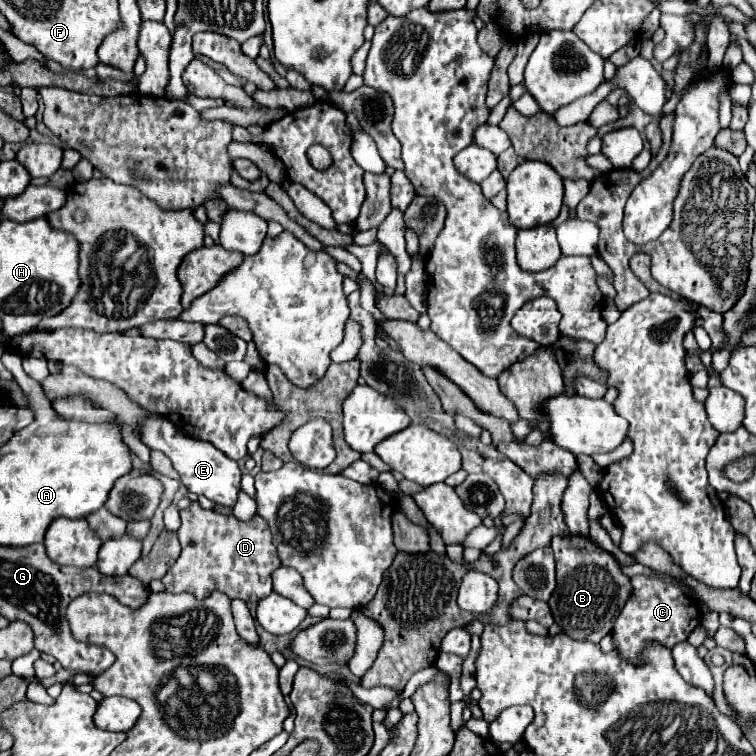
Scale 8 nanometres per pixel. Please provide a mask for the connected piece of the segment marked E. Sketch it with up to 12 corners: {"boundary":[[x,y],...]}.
{"boundary":[[148,418],[144,444],[162,450],[182,484],[234,506],[240,468],[170,420]]}

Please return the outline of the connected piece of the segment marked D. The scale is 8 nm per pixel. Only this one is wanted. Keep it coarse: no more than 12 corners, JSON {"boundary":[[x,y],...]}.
{"boundary":[[180,510],[166,592],[244,602],[280,566],[260,516]]}

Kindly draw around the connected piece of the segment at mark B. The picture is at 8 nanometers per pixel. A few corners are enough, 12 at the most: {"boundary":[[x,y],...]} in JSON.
{"boundary":[[554,536],[548,604],[574,640],[600,642],[630,598],[616,556]]}

